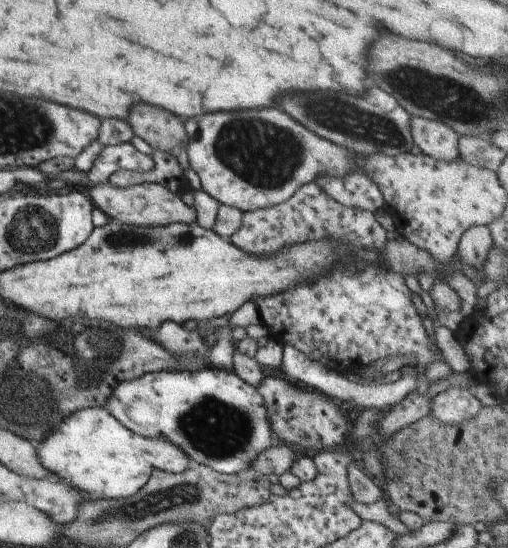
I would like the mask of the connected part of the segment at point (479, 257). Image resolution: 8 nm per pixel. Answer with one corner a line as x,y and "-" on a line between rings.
473,225
460,235
456,248
463,263
479,269
488,260
491,249
491,238
487,227

